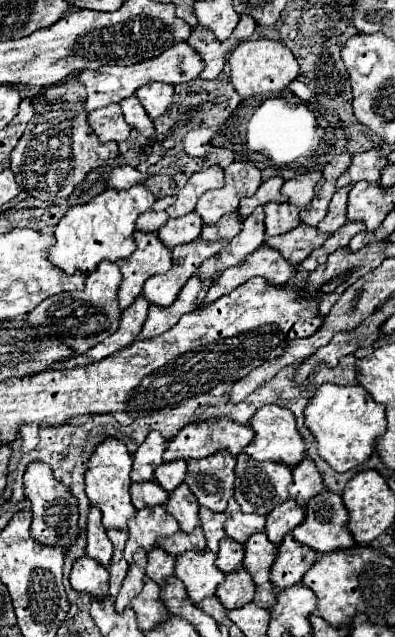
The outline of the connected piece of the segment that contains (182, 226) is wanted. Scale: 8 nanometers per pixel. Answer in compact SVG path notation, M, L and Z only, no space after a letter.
M190 212L190 214L180 216L180 218L170 218L158 230L158 236L168 248L174 248L178 244L188 244L188 242L196 240L200 230L202 230L202 224L204 224L202 218L196 212Z

